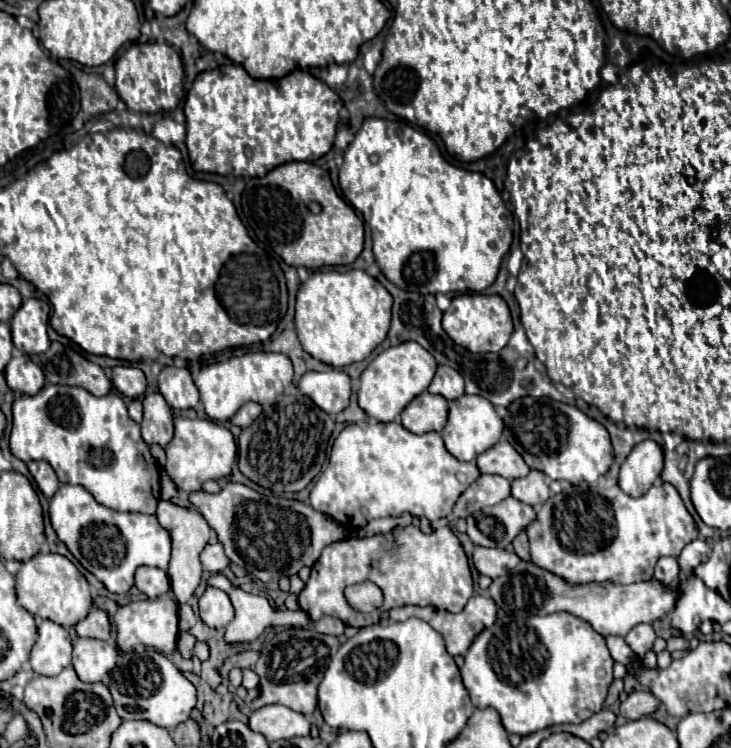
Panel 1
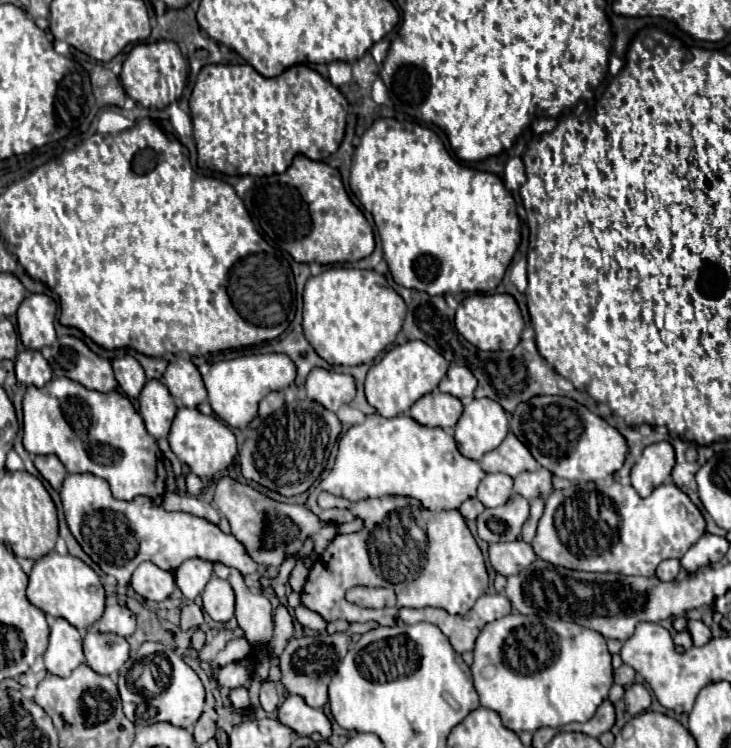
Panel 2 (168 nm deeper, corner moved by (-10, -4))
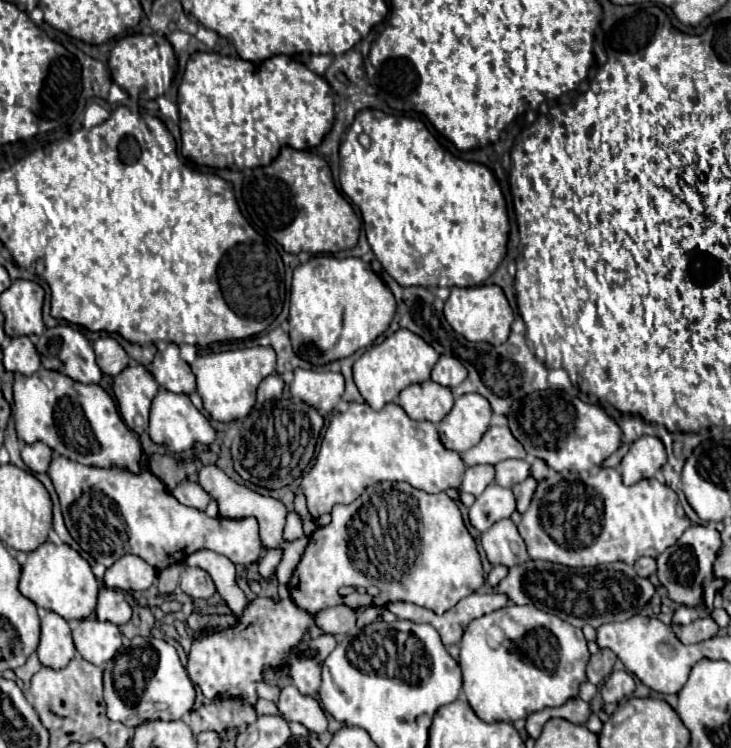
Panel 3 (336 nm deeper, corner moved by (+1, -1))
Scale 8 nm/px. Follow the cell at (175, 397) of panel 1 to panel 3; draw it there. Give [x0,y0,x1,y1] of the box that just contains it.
[149,343,195,393]

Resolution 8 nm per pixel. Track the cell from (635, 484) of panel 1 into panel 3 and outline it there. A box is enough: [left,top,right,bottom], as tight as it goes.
[621,435,667,485]

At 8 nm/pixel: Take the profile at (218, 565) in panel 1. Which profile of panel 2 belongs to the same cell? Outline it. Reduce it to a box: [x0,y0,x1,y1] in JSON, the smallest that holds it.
[60,474,258,586]

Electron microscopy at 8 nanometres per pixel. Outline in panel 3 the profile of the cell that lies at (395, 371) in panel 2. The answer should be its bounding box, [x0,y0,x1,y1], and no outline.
[353,329,439,411]

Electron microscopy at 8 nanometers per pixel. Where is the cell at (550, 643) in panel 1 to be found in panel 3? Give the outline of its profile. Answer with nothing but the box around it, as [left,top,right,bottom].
[459,603,589,723]

